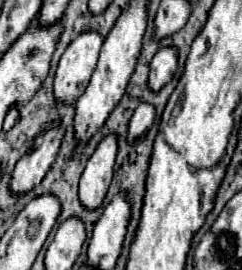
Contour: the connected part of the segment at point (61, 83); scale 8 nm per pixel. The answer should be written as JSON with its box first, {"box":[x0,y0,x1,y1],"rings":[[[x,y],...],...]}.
{"box":[54,31,104,103],"rings":[[[98,31],[80,33],[64,51],[54,77],[54,95],[62,103],[76,103],[96,67],[104,37]]]}

